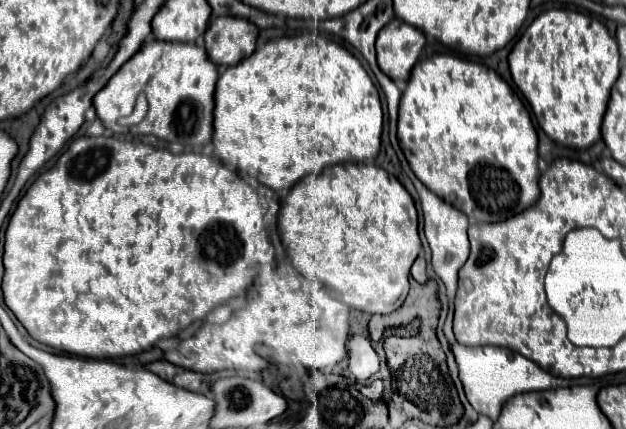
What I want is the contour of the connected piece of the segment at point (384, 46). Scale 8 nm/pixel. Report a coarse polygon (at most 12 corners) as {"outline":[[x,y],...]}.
{"outline":[[395,17],[377,37],[377,63],[407,81],[423,31]]}

